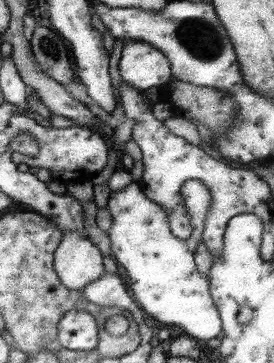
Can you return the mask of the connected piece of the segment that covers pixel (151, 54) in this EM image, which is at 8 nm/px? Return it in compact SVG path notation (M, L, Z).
M129 41L129 45L125 45L123 53L121 53L121 77L125 83L129 83L131 87L137 87L141 91L147 91L149 87L165 87L169 81L169 57L167 53L159 51L157 47L153 47L151 43L143 43L143 41Z

